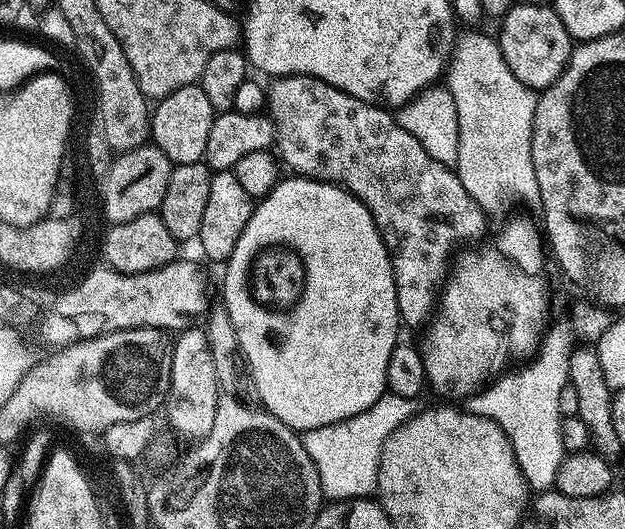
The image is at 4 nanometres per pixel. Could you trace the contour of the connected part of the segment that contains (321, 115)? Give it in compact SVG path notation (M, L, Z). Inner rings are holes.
M301 74L278 78L271 84L273 86L267 87L266 114L276 128L274 146L279 161L283 165L285 162L293 175L340 186L366 204L388 249L400 321L405 327L421 327L433 313L438 300L438 289L453 253L452 245L466 238L476 238L483 232L484 209L466 188L462 188L462 180L458 180L455 169L434 160L434 156L430 156L430 152L426 152L426 148L422 148L422 144L418 144L393 115L392 118L388 115L391 113L385 107L363 102L322 80Z

